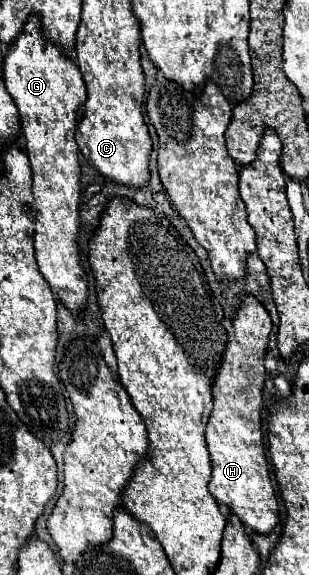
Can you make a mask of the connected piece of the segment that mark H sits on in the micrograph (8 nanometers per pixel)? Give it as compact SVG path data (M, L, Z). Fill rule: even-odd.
M244 295L232 321L234 337L228 339L218 375L212 383L214 409L206 425L206 445L212 459L208 489L214 499L236 513L242 523L262 535L278 523L278 501L270 479L270 467L262 445L262 387L266 381L264 353L272 319L254 295Z

